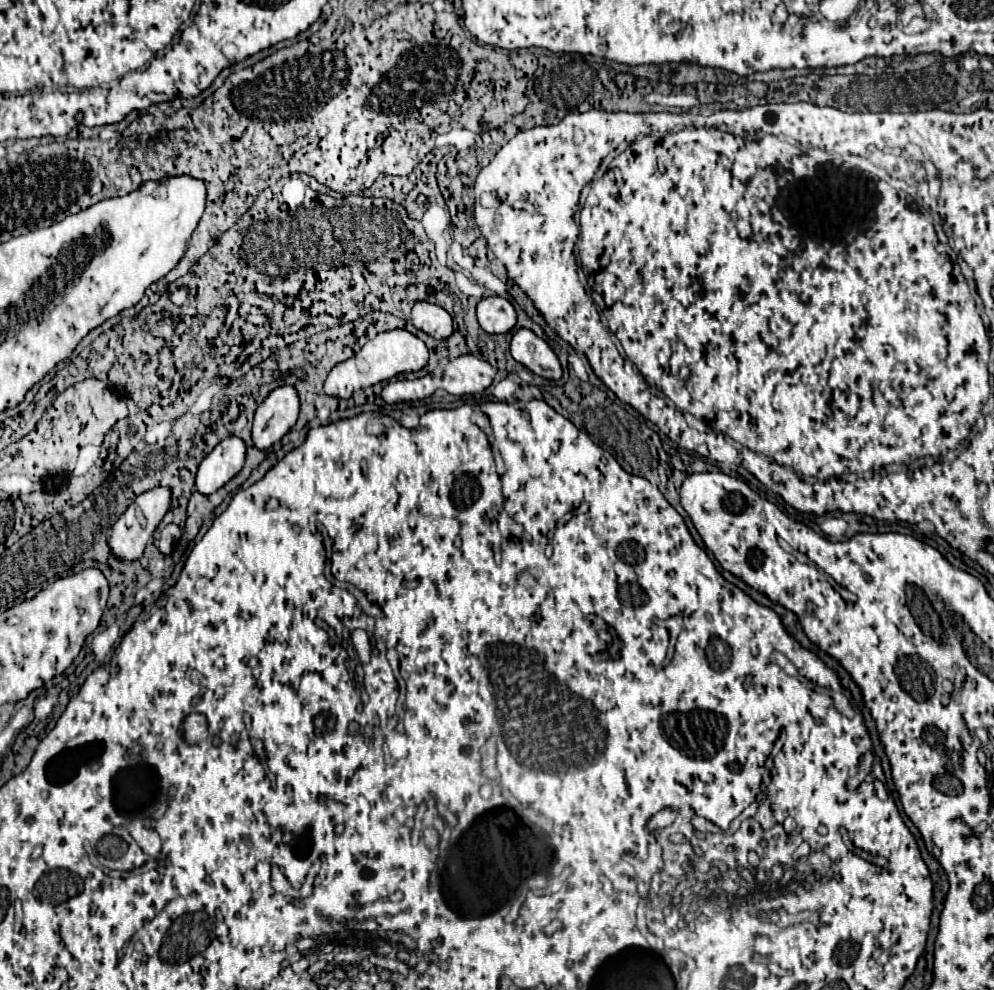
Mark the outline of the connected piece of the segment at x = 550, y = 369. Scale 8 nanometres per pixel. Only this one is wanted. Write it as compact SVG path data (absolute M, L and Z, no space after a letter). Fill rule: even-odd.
M519 329L511 339L511 355L515 361L531 369L535 375L559 381L563 375L561 363L553 349L529 329Z

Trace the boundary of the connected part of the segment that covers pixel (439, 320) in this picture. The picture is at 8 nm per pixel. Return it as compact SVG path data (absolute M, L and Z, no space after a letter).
M425 301L415 303L413 313L411 313L411 323L417 329L431 335L433 339L449 339L453 333L451 315L443 307L437 307L437 305L425 303Z

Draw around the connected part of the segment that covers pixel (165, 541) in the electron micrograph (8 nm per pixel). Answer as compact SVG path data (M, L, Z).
M167 525L163 531L161 531L161 539L159 539L159 551L163 555L171 555L173 551L173 545L181 539L181 529L177 525Z

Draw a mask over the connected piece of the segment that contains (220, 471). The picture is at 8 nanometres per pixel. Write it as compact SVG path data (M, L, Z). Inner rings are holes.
M237 437L221 441L199 465L195 489L201 495L213 495L231 481L245 463L245 443Z

